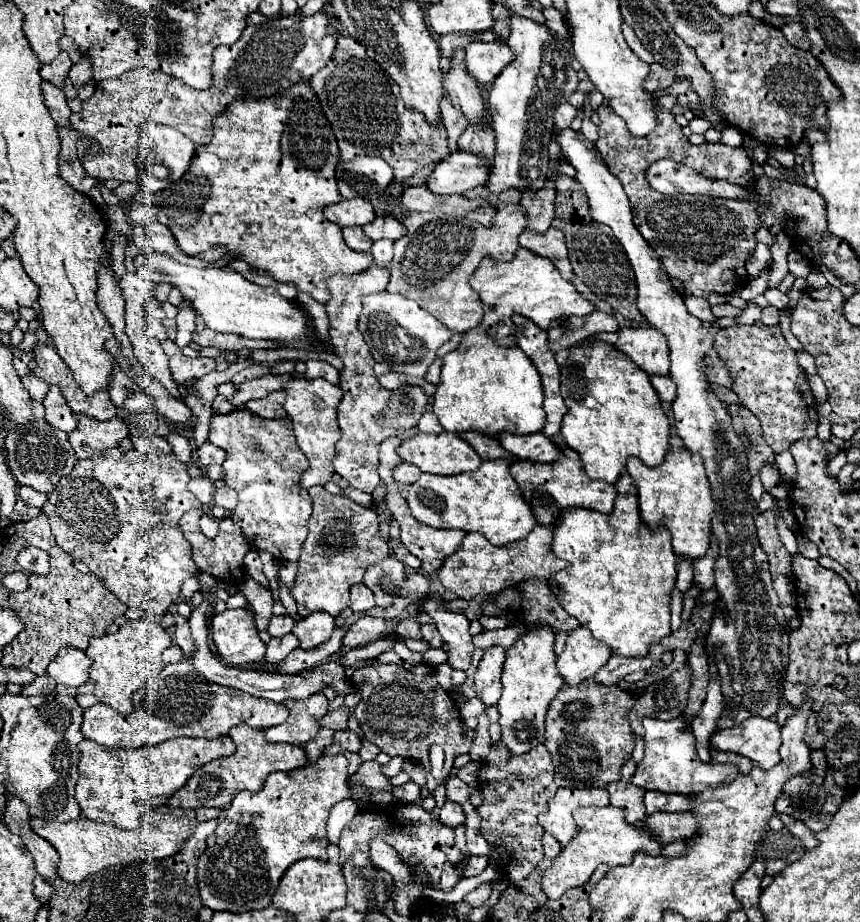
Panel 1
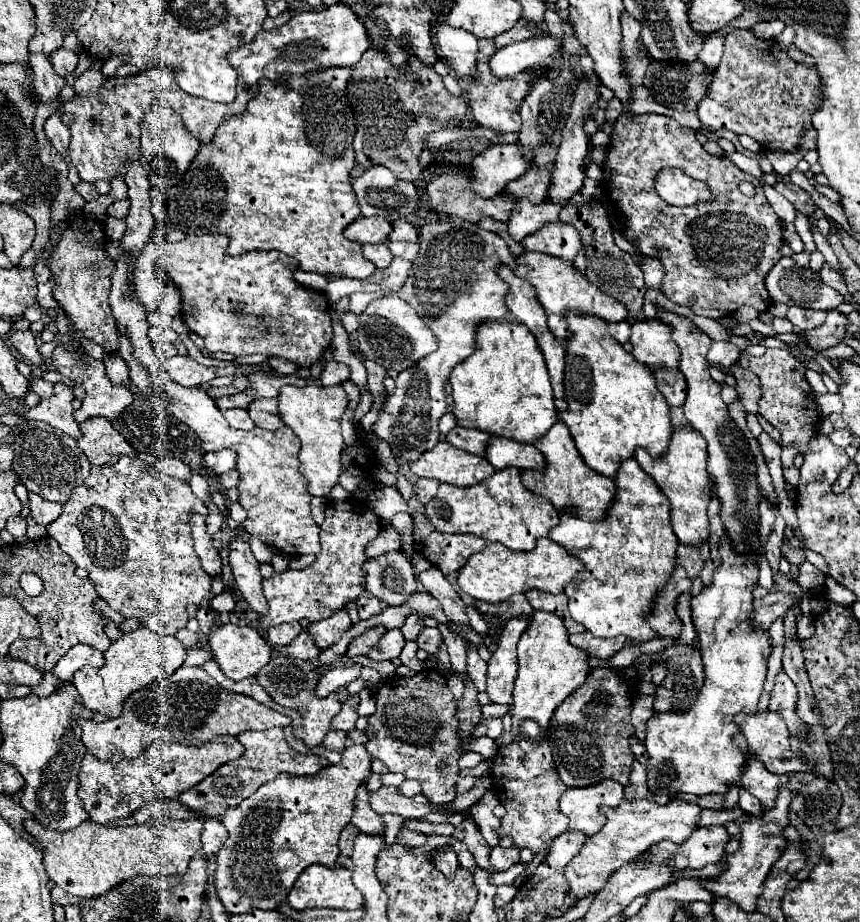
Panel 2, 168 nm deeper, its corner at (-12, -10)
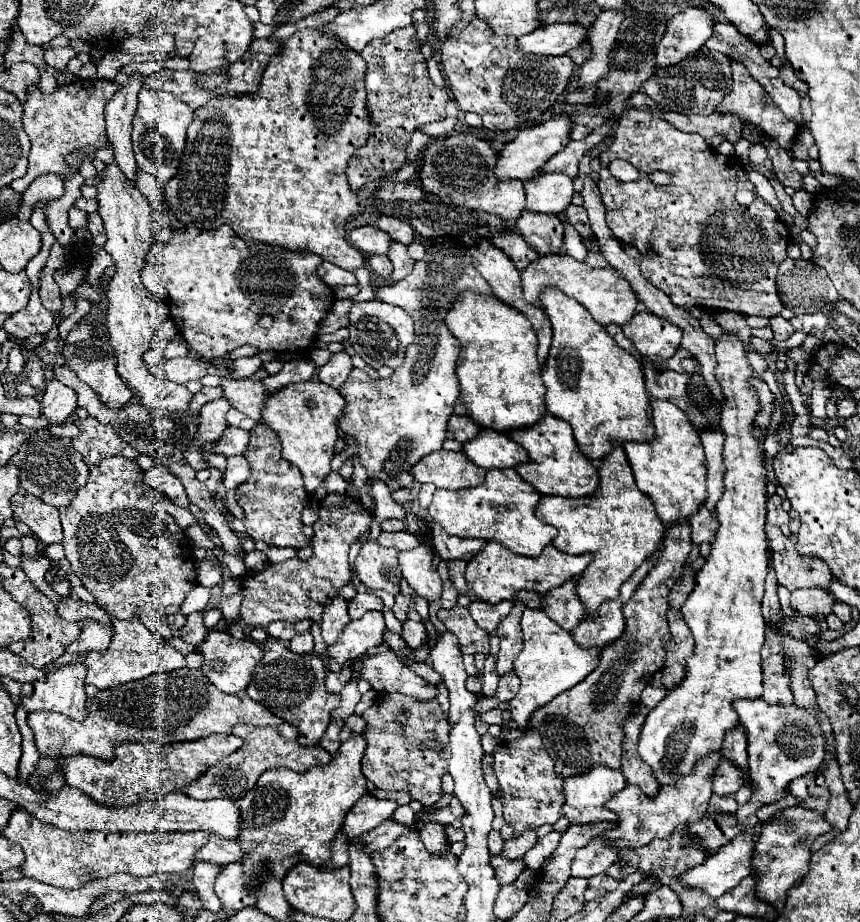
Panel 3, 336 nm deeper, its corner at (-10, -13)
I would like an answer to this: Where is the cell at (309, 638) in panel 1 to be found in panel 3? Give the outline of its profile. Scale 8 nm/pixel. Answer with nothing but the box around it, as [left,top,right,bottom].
[322,596,350,644]

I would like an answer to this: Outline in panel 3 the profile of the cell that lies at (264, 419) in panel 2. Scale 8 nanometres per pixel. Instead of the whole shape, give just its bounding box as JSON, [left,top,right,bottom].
[220,378,268,422]

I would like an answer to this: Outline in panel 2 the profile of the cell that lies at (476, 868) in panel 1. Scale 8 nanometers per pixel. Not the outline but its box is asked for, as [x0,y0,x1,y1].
[490,847,520,871]

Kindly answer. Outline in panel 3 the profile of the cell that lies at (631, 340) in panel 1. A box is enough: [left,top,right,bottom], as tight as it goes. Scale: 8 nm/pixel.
[622,310,682,362]

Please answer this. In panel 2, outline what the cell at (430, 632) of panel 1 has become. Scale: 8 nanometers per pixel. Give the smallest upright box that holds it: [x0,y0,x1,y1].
[418,627,442,655]

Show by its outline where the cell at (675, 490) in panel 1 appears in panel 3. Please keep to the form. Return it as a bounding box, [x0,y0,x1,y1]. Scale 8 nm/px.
[624,398,706,524]

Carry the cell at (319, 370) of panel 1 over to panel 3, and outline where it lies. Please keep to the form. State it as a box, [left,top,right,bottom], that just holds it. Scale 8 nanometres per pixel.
[318,352,352,388]

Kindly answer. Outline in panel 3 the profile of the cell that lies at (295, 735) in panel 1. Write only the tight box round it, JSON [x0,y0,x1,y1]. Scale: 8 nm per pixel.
[246,638,340,746]

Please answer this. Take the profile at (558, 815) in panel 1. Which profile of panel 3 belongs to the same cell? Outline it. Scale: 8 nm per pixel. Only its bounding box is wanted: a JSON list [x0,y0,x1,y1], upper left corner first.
[564,764,626,824]

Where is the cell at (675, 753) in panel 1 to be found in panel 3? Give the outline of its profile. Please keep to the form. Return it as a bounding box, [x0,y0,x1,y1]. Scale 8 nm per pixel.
[638,332,770,784]

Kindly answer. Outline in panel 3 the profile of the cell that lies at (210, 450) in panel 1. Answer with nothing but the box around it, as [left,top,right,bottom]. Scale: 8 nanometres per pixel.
[214,426,250,458]

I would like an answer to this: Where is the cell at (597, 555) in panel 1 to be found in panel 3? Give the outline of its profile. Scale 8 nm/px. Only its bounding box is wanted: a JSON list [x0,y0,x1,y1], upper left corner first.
[536,446,666,616]

